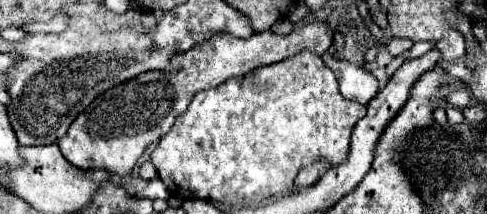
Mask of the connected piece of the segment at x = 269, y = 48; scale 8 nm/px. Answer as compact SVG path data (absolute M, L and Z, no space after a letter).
M307 22L305 26L297 26L293 32L281 36L275 34L271 30L265 32L257 32L253 34L249 40L237 38L233 34L215 34L213 38L209 38L207 42L203 42L201 46L195 46L191 50L187 50L185 54L175 56L175 62L181 62L181 68L173 70L173 72L147 72L141 74L139 78L133 78L131 82L123 82L111 90L107 90L105 94L101 94L99 98L95 98L95 102L83 112L79 114L79 118L75 118L75 122L71 124L71 130L67 130L67 134L57 142L57 146L61 148L63 156L77 168L103 168L111 174L119 174L125 176L129 174L137 160L141 158L141 154L145 152L145 148L151 142L157 142L159 138L163 138L169 128L173 126L175 118L179 114L183 114L189 106L189 102L193 100L193 96L205 88L213 88L219 86L223 82L227 82L229 78L239 78L263 64L273 64L273 62L281 62L289 56L295 56L301 50L317 50L317 54L325 54L329 50L333 42L333 32L325 22Z

